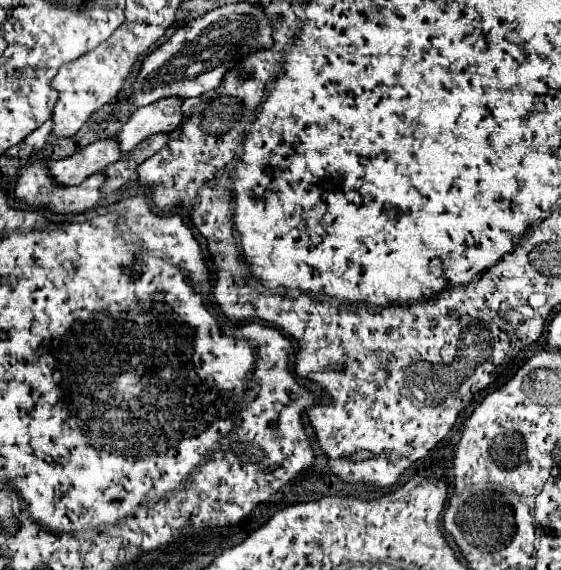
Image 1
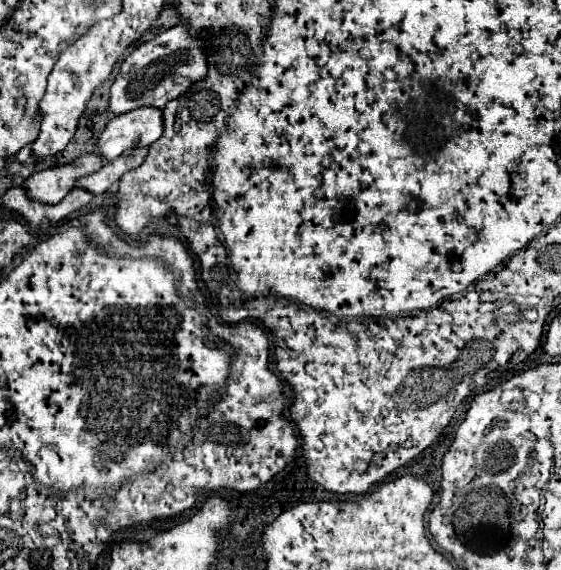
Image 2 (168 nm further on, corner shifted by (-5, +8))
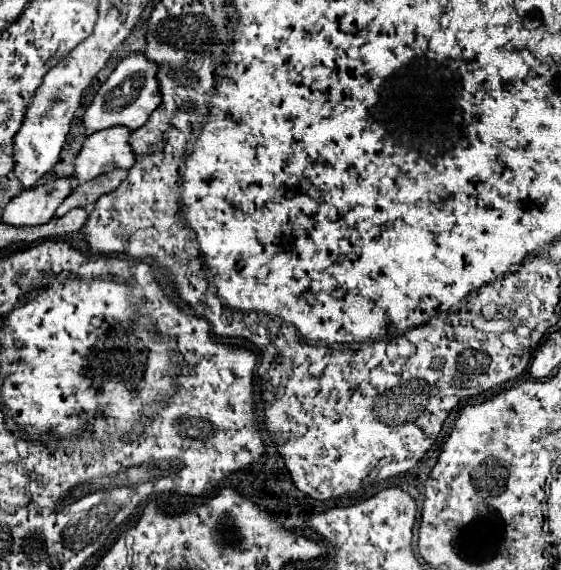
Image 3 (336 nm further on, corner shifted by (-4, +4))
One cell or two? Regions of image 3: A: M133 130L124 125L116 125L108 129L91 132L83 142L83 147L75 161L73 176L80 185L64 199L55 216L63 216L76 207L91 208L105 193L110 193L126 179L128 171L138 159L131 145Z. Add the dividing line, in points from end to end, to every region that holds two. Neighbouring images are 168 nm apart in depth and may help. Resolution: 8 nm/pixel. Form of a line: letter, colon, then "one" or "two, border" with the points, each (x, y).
A: two, border (128, 170), (121, 167), (113, 168), (80, 184)

